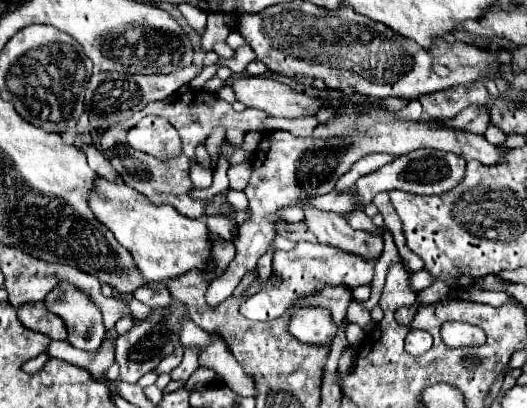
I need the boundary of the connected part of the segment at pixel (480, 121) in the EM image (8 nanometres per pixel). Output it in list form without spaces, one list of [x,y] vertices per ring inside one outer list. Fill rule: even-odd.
[[[469,105],[457,117],[445,119],[443,123],[471,133],[485,133],[489,125],[489,111],[487,111],[487,105]]]

